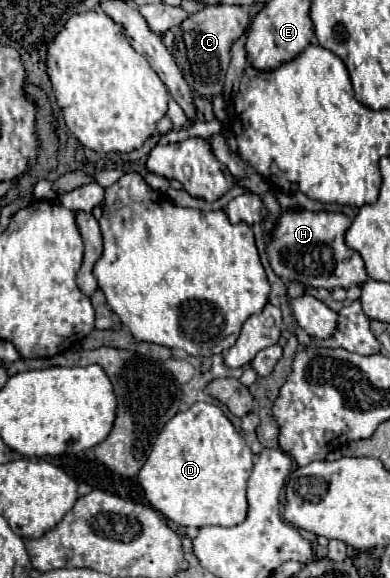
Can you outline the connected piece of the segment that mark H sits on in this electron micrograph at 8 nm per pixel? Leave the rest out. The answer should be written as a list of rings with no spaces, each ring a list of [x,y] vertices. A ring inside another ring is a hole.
[[[284,212],[266,244],[274,274],[282,280],[300,280],[308,286],[326,290],[336,286],[346,290],[360,286],[368,276],[360,254],[344,244],[344,234],[350,224],[352,220],[348,216],[334,212]]]

